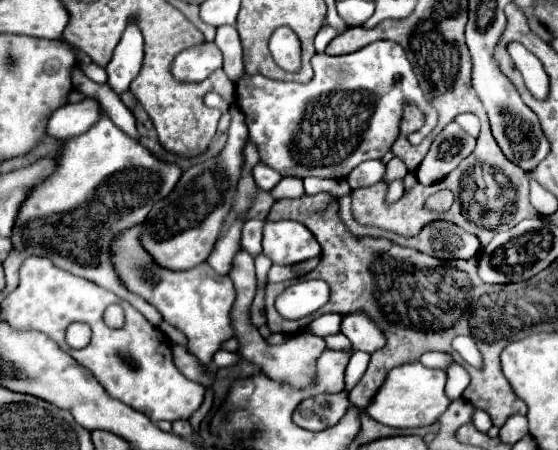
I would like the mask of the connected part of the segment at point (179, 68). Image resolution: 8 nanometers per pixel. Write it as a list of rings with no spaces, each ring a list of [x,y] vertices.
[[[200,44],[180,52],[172,60],[170,74],[180,82],[198,82],[202,80],[202,72],[222,68],[222,64],[222,52],[216,48],[216,44]]]

